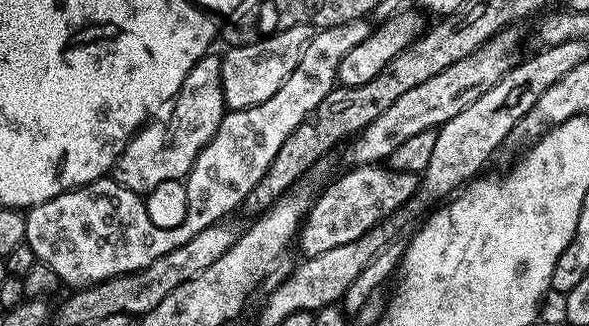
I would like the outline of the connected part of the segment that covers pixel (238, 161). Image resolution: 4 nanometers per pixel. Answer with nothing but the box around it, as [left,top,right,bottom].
[26,18,372,288]

